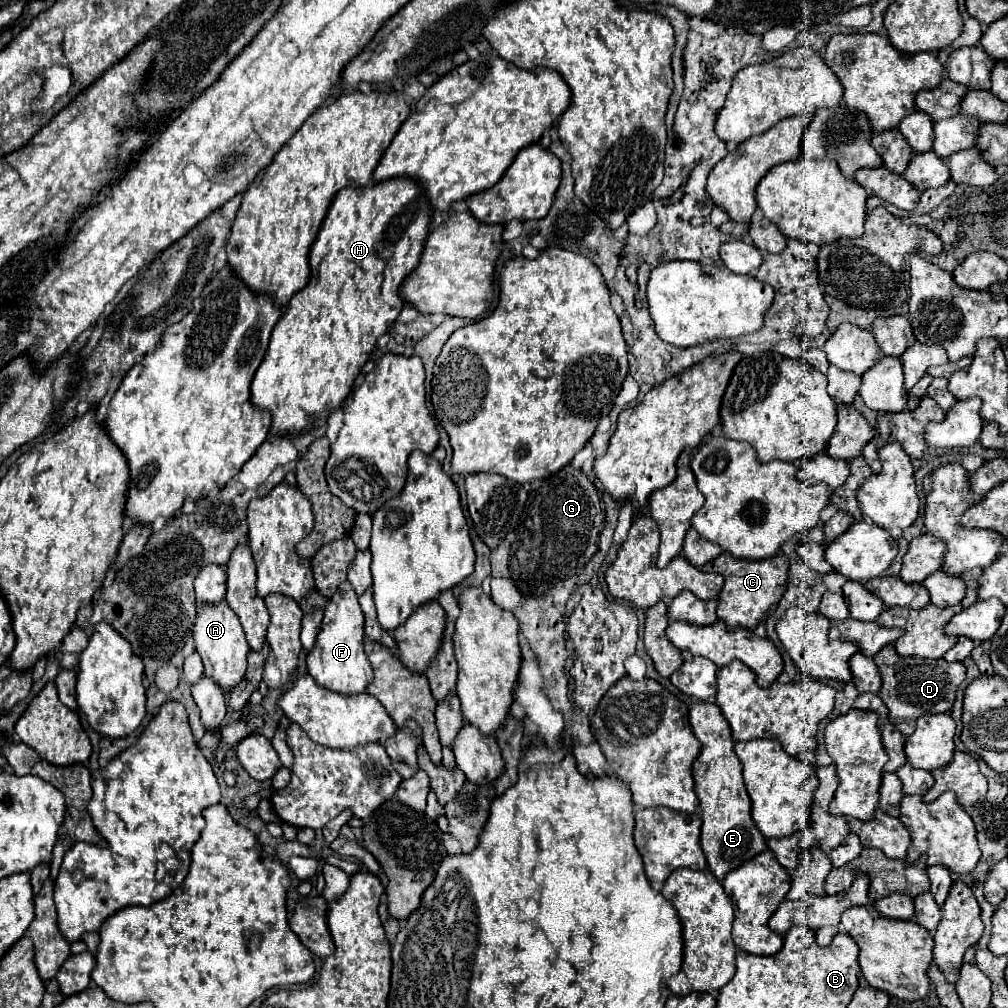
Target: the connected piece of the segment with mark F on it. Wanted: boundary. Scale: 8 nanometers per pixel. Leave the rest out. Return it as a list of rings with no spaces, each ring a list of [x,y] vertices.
[[[347,580],[337,588],[337,594],[333,594],[325,606],[321,630],[315,646],[307,654],[307,670],[319,686],[339,694],[361,694],[373,680],[371,664],[363,652],[363,612],[357,602],[357,594]]]

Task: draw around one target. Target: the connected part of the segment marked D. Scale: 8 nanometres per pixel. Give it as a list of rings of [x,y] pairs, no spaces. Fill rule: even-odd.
[[[893,644],[879,650],[873,660],[879,668],[881,678],[883,678],[881,692],[879,694],[867,692],[867,694],[857,696],[853,708],[877,712],[879,714],[879,726],[883,726],[887,722],[887,708],[889,708],[889,722],[893,722],[897,726],[897,730],[905,736],[913,734],[917,718],[927,716],[927,714],[937,714],[937,712],[949,712],[953,706],[953,700],[955,700],[955,692],[957,692],[959,684],[965,680],[965,666],[961,662],[949,664],[943,658],[939,658],[939,660],[901,658],[895,652]]]

